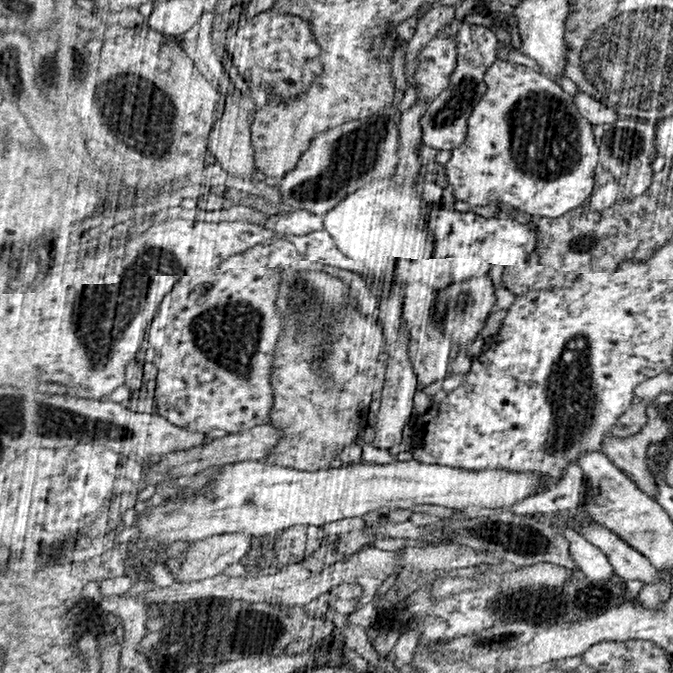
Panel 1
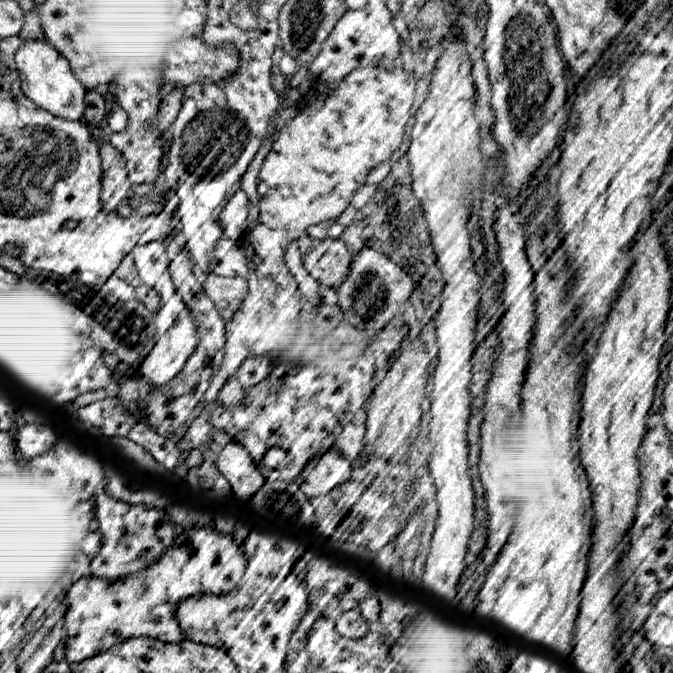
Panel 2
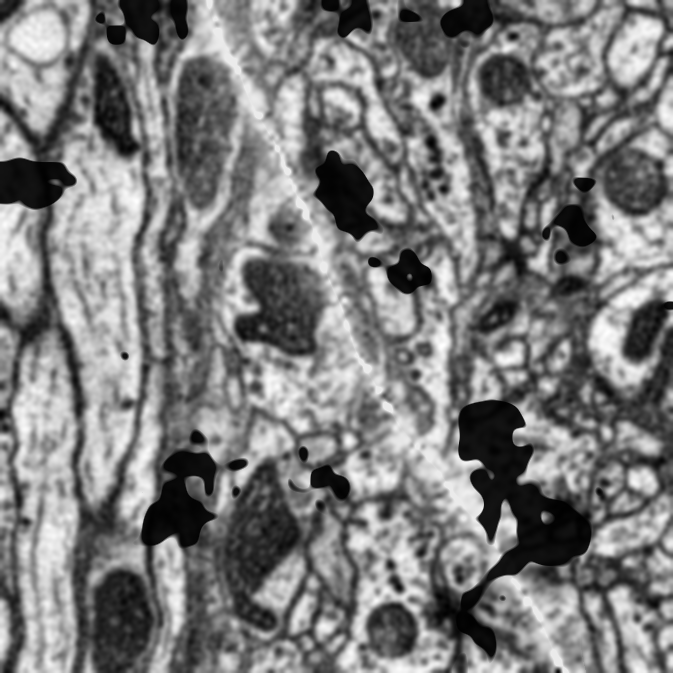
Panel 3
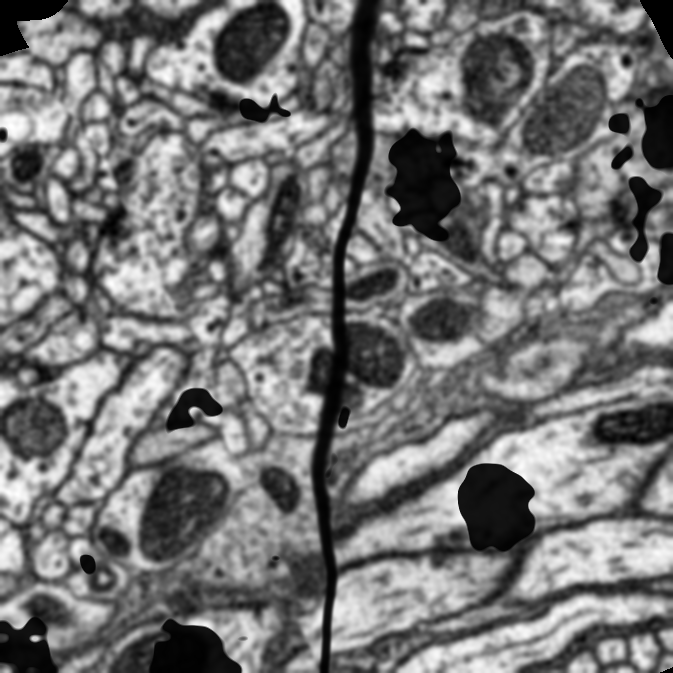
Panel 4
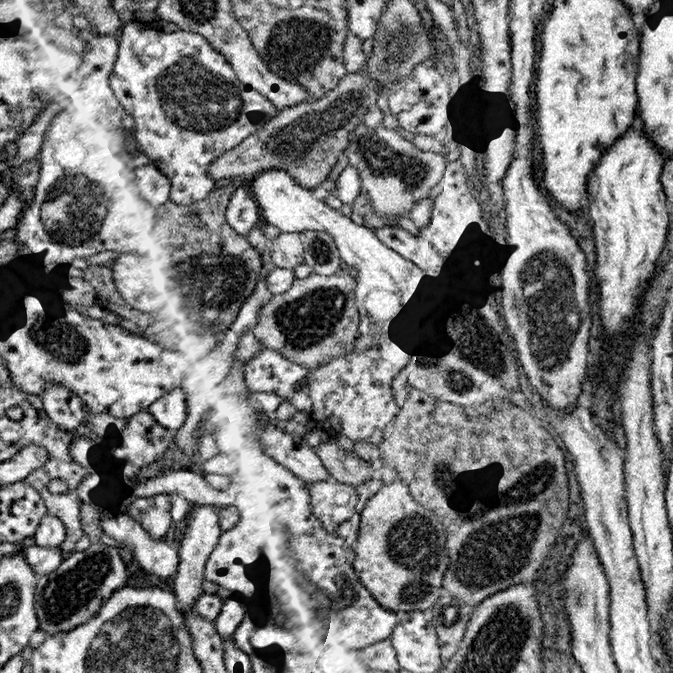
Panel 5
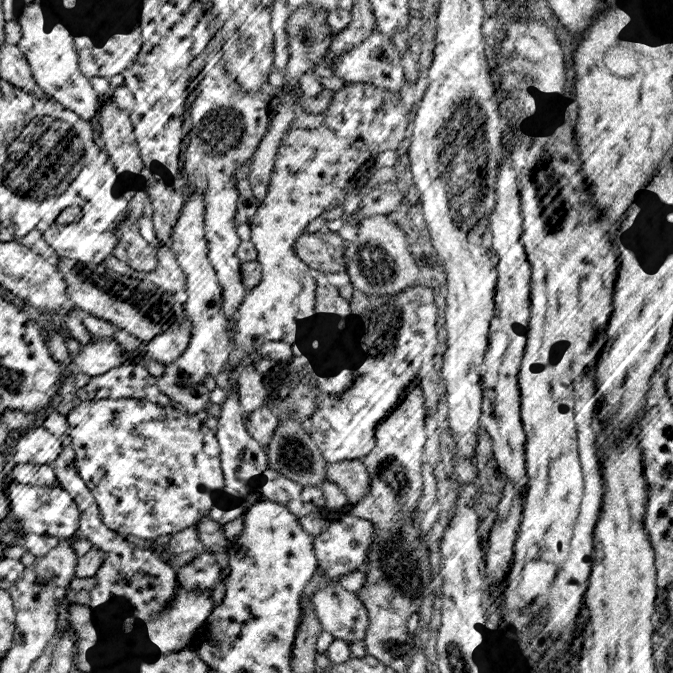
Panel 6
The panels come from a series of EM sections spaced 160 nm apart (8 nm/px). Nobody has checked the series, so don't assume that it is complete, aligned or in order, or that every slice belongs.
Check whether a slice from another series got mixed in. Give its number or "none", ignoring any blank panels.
1

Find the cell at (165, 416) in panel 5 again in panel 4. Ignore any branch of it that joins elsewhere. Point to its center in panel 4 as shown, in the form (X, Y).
(250, 177)

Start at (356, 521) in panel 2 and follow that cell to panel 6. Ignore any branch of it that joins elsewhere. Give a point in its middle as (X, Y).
(353, 477)

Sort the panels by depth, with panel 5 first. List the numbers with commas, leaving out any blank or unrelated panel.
5, 4, 3, 6, 2

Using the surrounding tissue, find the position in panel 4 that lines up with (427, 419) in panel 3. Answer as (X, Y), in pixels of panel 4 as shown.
(231, 272)

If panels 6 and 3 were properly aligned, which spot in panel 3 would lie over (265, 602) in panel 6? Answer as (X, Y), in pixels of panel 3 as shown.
(399, 580)

